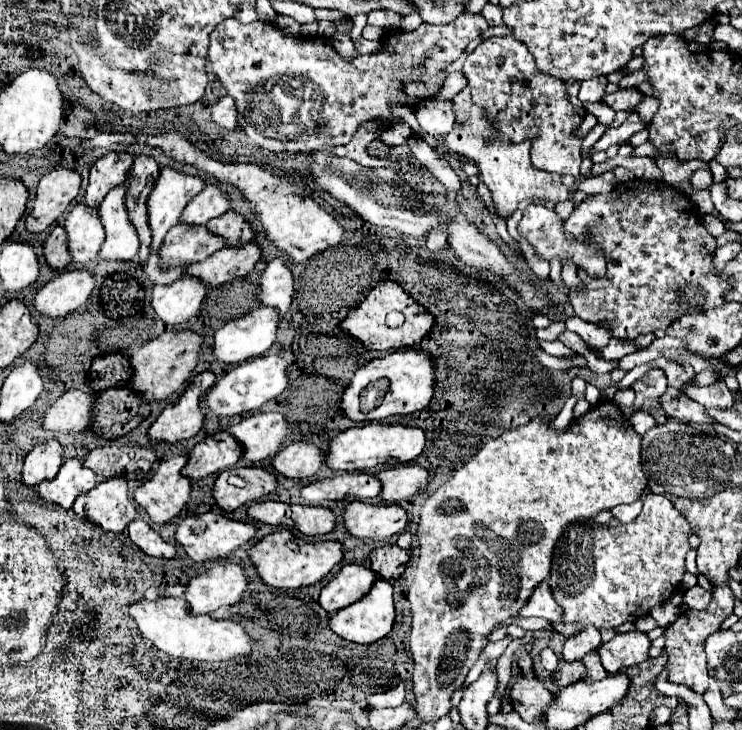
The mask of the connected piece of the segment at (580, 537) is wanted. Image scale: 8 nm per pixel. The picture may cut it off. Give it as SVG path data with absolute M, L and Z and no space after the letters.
M648 492L642 502L642 512L630 524L606 526L596 524L594 520L580 520L566 528L566 536L558 542L558 552L554 552L554 572L550 576L550 588L564 610L564 622L582 622L584 626L594 624L596 628L614 628L624 622L634 622L646 616L652 606L668 600L682 584L686 572L684 560L690 550L688 538L694 530L686 516L678 512L666 496Z

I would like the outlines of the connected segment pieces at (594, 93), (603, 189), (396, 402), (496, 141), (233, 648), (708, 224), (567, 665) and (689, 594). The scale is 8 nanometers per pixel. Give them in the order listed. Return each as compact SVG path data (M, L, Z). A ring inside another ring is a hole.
M596 76L596 78L588 78L580 82L580 92L578 98L582 102L598 102L604 96L604 88L608 84L606 76Z
M607 171L599 176L591 177L581 182L579 190L590 195L595 195L611 192L616 188L616 186L617 183L614 174Z
M404 348L404 350L398 350L398 352L392 352L392 354L386 354L384 358L374 358L370 360L366 366L362 366L350 386L344 390L344 396L342 396L342 412L344 416L352 418L352 420L364 420L364 422L378 422L382 418L388 418L388 416L396 416L396 414L412 414L412 412L418 412L422 408L426 408L432 398L434 398L434 392L436 392L436 366L434 366L434 356L428 352L428 350L416 350L416 348ZM380 376L386 376L390 378L390 390L388 394L384 396L384 402L372 410L372 412L360 412L360 392L370 384L370 382L376 382Z
M472 104L470 110L466 114L462 114L458 108L454 108L456 114L456 122L454 128L444 136L444 144L448 150L456 152L456 154L464 154L468 158L472 158L480 172L482 172L482 180L484 184L490 188L494 204L498 208L498 212L502 216L510 216L520 200L526 198L548 198L548 200L566 200L568 192L572 188L572 184L578 178L572 178L568 175L546 174L540 172L532 166L530 162L530 140L524 140L520 144L514 144L512 140L508 140L498 128L496 128L496 120L486 112L486 108Z
M160 598L158 602L142 600L128 610L124 610L136 620L136 626L144 638L154 642L158 650L170 654L178 660L200 660L200 662L228 662L238 656L248 656L252 652L254 640L248 636L242 624L234 620L214 620L208 614L192 616L184 598Z
M706 214L702 216L702 223L706 230L712 234L715 238L721 236L725 231L725 227L721 221L719 221L716 217L710 214Z
M564 662L558 672L552 674L556 684L568 684L568 680L580 680L584 676L582 662Z
M694 586L684 592L684 606L692 608L692 610L706 610L710 604L710 598L712 598L712 594L706 592L702 586Z

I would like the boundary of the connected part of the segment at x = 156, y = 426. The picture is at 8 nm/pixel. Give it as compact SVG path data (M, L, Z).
M214 372L196 374L190 380L188 388L182 392L182 396L176 400L176 404L166 406L160 412L156 422L150 426L148 436L164 442L176 442L196 436L204 426L204 414L206 414L200 398L214 384L216 384Z

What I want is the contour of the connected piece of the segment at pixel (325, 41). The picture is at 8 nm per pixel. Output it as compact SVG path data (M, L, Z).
M460 14L450 24L422 24L414 32L390 34L386 40L382 40L382 50L378 54L362 54L356 60L348 62L342 60L340 54L332 48L330 38L286 38L268 22L240 24L236 20L226 20L218 24L218 28L214 28L210 36L208 58L212 64L212 72L236 100L240 112L240 128L254 144L272 152L308 154L326 150L330 146L348 144L358 126L366 120L388 120L388 106L392 102L414 106L426 96L432 96L446 78L444 70L460 56L468 42L478 38L486 28L488 24L480 14Z

